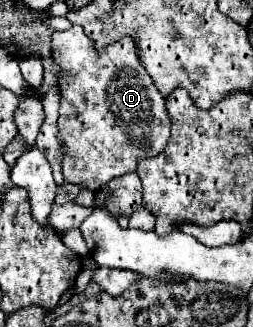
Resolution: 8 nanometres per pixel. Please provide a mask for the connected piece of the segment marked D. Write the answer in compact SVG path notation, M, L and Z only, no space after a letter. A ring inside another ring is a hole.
M72 25L68 31L54 31L52 35L52 59L58 63L58 91L62 97L58 129L64 143L62 171L68 183L78 183L90 191L98 191L110 179L136 171L138 161L158 155L170 137L170 117L164 105L164 97L154 87L148 71L142 67L134 39L122 37L116 43L98 51L94 41L82 31L80 25Z

